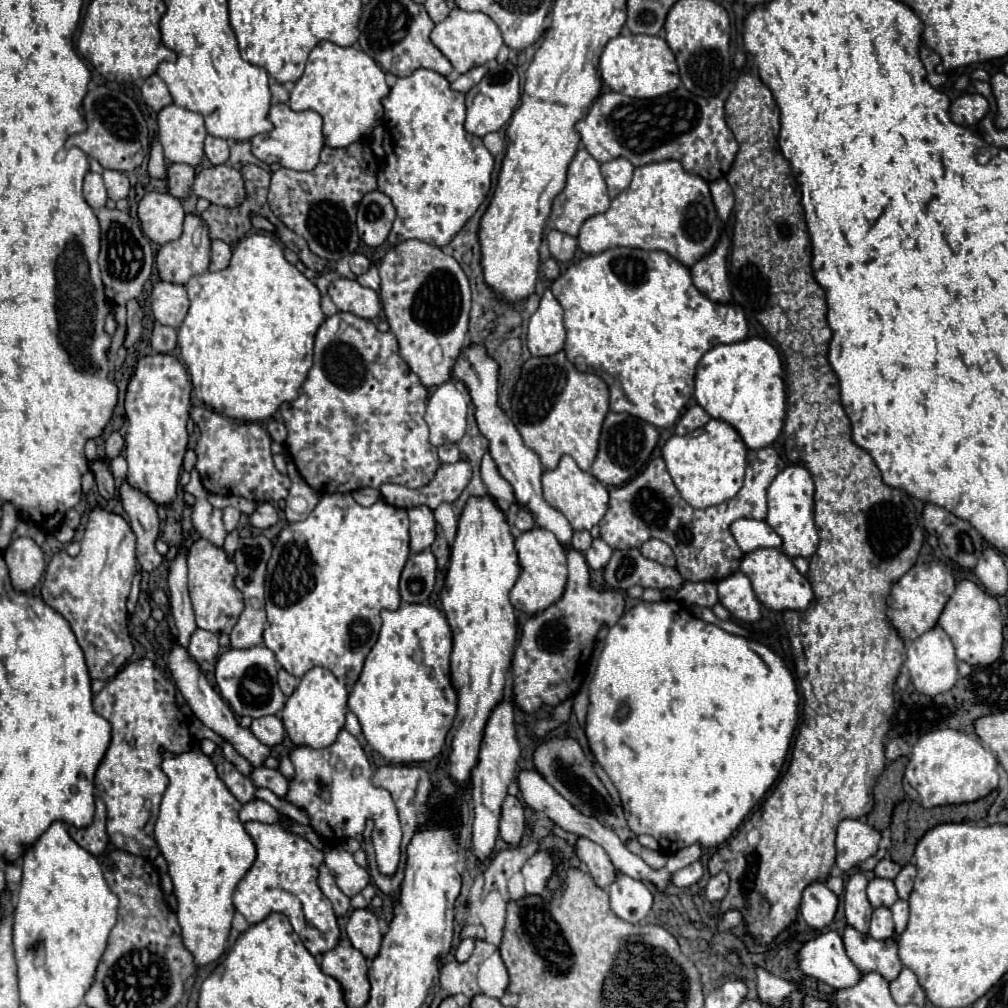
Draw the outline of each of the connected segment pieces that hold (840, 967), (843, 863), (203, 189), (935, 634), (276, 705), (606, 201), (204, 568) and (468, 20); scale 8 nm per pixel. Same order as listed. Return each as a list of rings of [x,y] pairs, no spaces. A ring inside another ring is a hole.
[[[836,931],[820,933],[818,937],[802,943],[796,951],[796,961],[804,975],[810,975],[834,989],[858,983],[860,971],[850,963],[842,947],[842,937]]]
[[[844,819],[836,831],[836,865],[848,873],[878,851],[880,833],[864,821]]]
[[[218,165],[202,169],[192,185],[198,197],[208,199],[224,207],[236,207],[244,199],[244,183],[238,169],[230,165]]]
[[[936,625],[934,629],[926,631],[924,635],[920,635],[918,639],[914,641],[908,641],[906,643],[906,669],[910,673],[910,679],[916,687],[916,691],[924,693],[924,695],[938,695],[938,693],[944,693],[944,691],[950,691],[956,681],[958,681],[958,659],[954,655],[954,645],[950,641],[950,637],[946,635],[946,631]]]
[[[256,645],[250,649],[228,649],[218,657],[216,663],[216,685],[220,689],[220,695],[224,701],[232,707],[232,711],[238,717],[264,717],[264,715],[276,715],[284,707],[284,693],[278,689],[276,681],[278,663],[274,653],[264,647]],[[250,699],[250,701],[248,701]]]
[[[580,147],[578,153],[574,155],[570,167],[568,167],[566,187],[564,187],[562,193],[554,199],[550,219],[552,219],[552,223],[554,223],[554,227],[556,227],[558,231],[576,237],[580,225],[582,225],[588,217],[598,215],[598,213],[604,213],[608,207],[610,207],[610,197],[608,197],[608,191],[606,191],[604,177],[602,177],[602,173],[600,173],[600,163],[598,163],[584,147]]]
[[[202,537],[192,543],[188,553],[188,589],[190,589],[190,599],[196,613],[196,625],[200,629],[206,629],[212,633],[232,631],[234,623],[238,621],[238,615],[244,609],[242,593],[236,589],[234,577],[236,577],[236,565],[222,547],[216,547]]]
[[[452,9],[450,15],[434,27],[430,39],[444,53],[444,57],[452,63],[452,67],[458,73],[466,73],[476,65],[486,65],[494,61],[500,45],[504,43],[498,25],[486,13],[480,13],[480,11],[468,13],[462,9]]]

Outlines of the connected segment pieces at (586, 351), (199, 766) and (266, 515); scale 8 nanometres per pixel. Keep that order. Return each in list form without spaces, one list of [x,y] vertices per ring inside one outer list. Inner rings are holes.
[[[616,247],[584,257],[580,263],[570,265],[550,289],[564,307],[564,327],[568,333],[564,351],[574,367],[600,375],[606,381],[612,411],[630,413],[656,427],[672,427],[688,407],[694,393],[698,359],[718,343],[736,343],[748,335],[744,311],[710,301],[694,287],[690,269],[664,251]]]
[[[198,745],[180,755],[164,749],[160,753],[162,753],[162,771],[168,775],[170,785],[160,803],[160,815],[154,827],[154,837],[164,859],[168,861],[168,871],[174,883],[174,895],[178,899],[176,917],[182,927],[186,949],[194,955],[196,965],[208,965],[210,961],[216,961],[224,953],[224,945],[230,935],[230,923],[234,917],[232,893],[238,881],[252,867],[256,859],[256,847],[252,837],[246,833],[242,821],[238,819],[242,803],[230,793],[230,789],[218,777],[214,763],[210,761],[208,755],[202,753]]]
[[[260,503],[254,511],[254,515],[250,515],[250,523],[260,529],[268,529],[276,521],[278,521],[278,509],[274,503]]]

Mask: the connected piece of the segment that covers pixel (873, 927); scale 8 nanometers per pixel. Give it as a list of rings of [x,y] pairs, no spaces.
[[[876,907],[872,913],[868,933],[874,939],[890,939],[894,935],[894,919],[888,907]]]

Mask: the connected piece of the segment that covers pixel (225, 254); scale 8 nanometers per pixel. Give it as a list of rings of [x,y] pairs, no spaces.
[[[212,241],[212,259],[210,259],[210,271],[222,271],[230,263],[230,247],[224,241]]]

